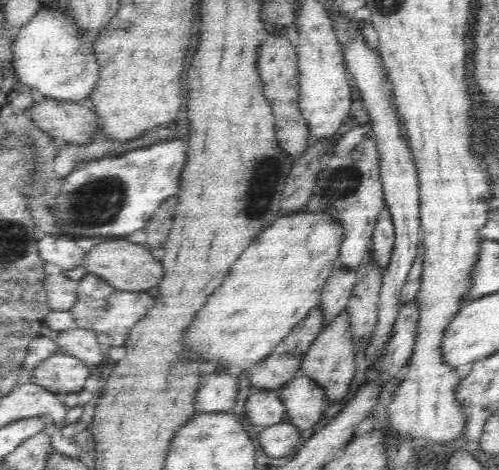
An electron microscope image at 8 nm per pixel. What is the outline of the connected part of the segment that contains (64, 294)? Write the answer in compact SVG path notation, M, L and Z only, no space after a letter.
M60 272L57 274L44 274L42 286L45 287L46 304L51 311L68 311L75 304L78 281L67 278Z

